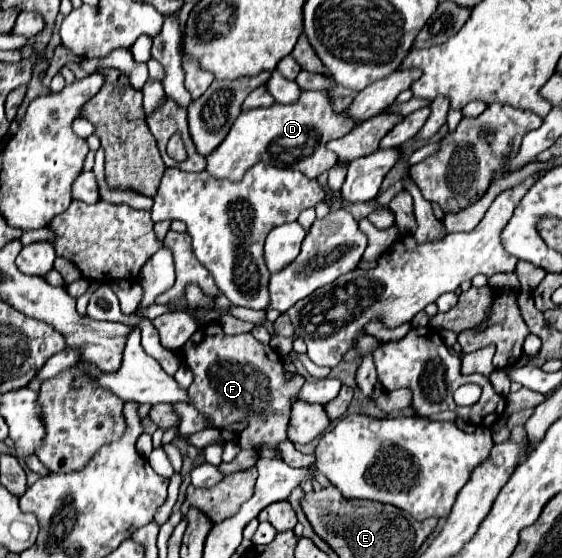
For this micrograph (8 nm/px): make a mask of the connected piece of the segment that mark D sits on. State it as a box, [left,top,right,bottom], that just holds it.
[206,91,356,181]

